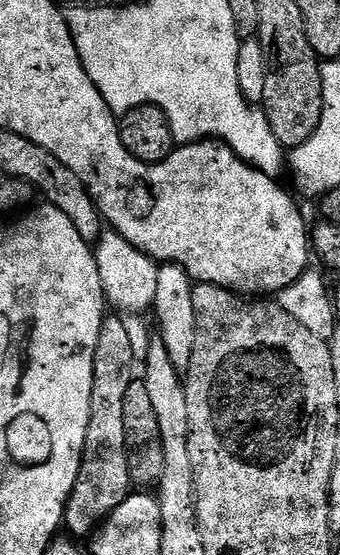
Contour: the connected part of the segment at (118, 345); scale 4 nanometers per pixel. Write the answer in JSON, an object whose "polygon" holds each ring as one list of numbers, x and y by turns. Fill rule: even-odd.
{"polygon":[[120,315,105,316,102,331,98,335,98,347,94,355,94,387,90,399,90,427,86,427,86,443,84,444,84,463,78,471,78,479,74,483,74,491,68,500,64,512,65,530,69,529,71,536,91,538,103,525,104,520,124,502,133,492,134,486,130,479,128,466,128,448,126,447,126,419,122,415,122,403,126,399,126,390,134,379,138,364,134,357,133,344,130,343,129,332,124,326,124,317]]}

